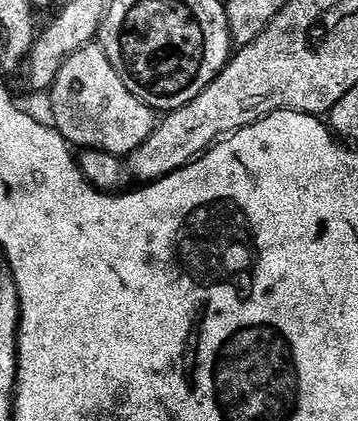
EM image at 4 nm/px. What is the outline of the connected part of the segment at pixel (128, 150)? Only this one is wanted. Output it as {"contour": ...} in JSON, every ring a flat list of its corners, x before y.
{"contour":[[99,44,85,46,64,60,51,86,49,97,51,97,51,110,55,113,53,119,55,129,75,148,100,150,116,156,129,156,134,150,141,148,145,140,149,140,157,125,156,111,141,100,137,100,137,96,133,96,133,92,125,88,121,76,117,76,117,68,109,64,109,56,105,56,102,45]]}

